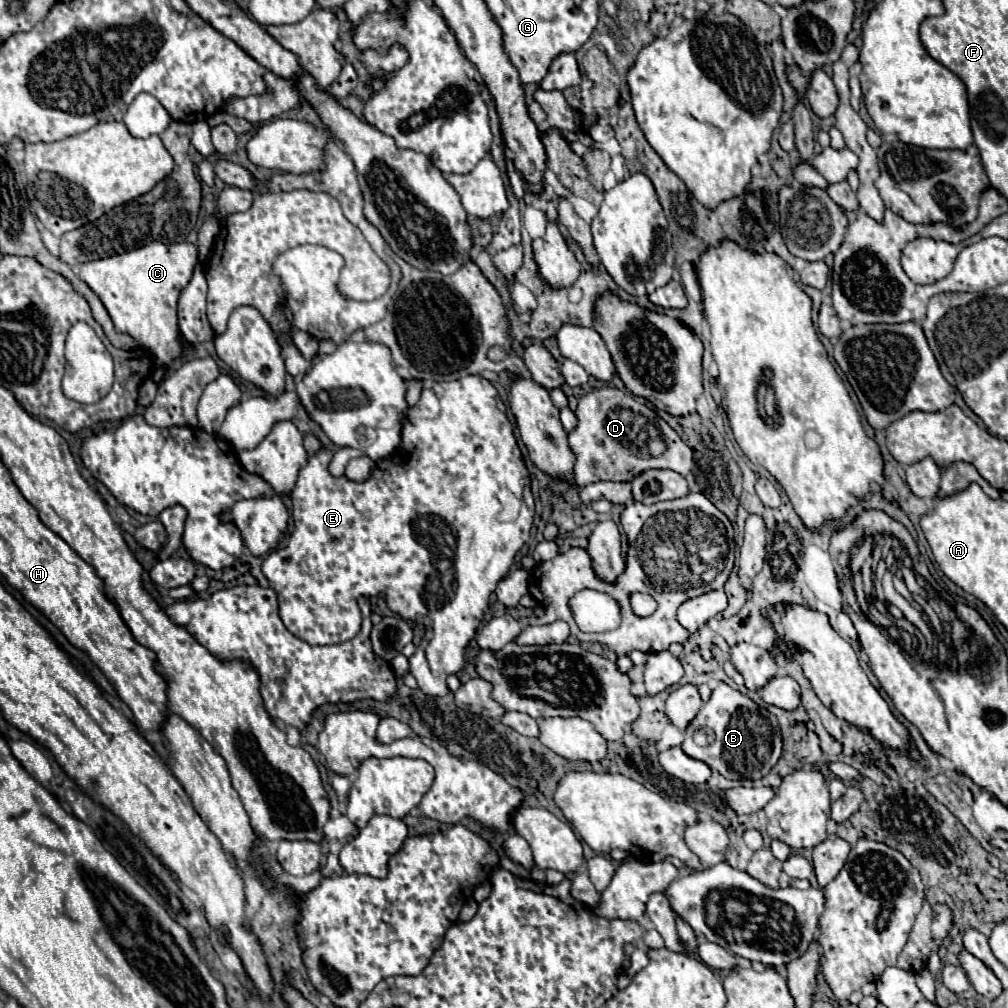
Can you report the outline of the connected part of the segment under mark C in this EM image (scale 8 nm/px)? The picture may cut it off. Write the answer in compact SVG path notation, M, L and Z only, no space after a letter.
M151 242L131 252L115 254L103 260L81 264L79 278L101 298L115 330L129 334L141 348L145 348L153 362L167 366L191 348L183 346L177 328L177 300L181 290L189 284L197 264L197 244L161 244Z

